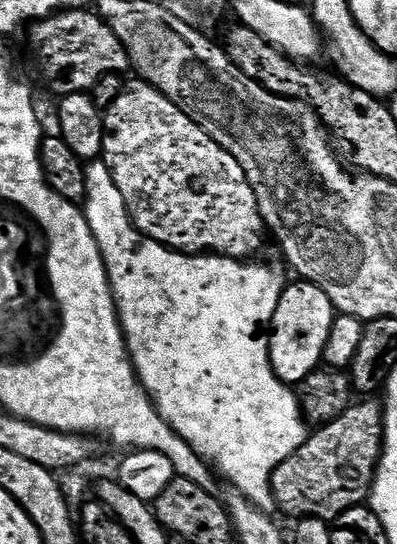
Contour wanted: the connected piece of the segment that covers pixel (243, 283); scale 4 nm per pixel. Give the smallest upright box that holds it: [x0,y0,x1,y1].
[85,162,309,509]

